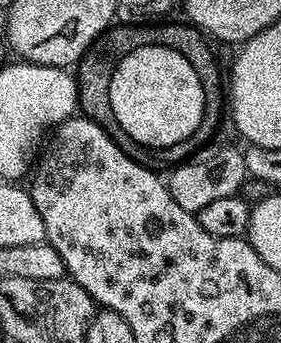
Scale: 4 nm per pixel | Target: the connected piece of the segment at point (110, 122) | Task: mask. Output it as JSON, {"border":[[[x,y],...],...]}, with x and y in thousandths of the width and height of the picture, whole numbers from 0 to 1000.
{"border":[[[402,70],[352,99],[320,128],[320,140],[292,160],[285,178],[263,195],[270,233],[270,292],[278,321],[295,341],[317,344],[335,362],[367,373],[395,402],[427,423],[463,458],[495,464],[505,431],[427,364],[406,338],[406,315],[391,315],[391,233],[406,198],[427,172],[456,160],[470,146],[470,122],[498,111],[498,70]]]}

